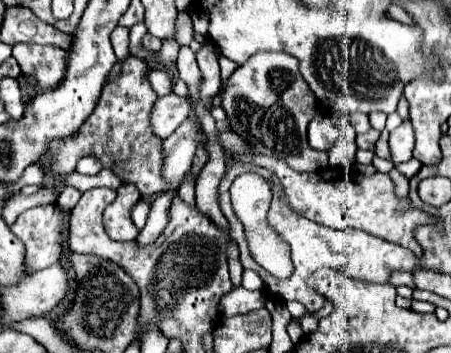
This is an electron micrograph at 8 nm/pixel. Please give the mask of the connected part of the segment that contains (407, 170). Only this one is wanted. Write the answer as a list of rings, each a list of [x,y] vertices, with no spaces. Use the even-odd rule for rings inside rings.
[[[410,159],[410,161],[406,161],[406,163],[398,163],[396,165],[396,169],[404,175],[404,177],[414,177],[418,171],[420,171],[420,167],[422,167],[422,163],[418,163],[416,159]]]

